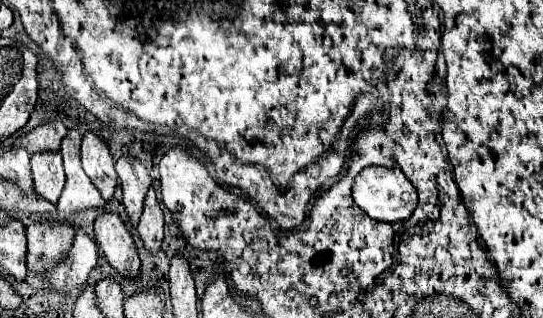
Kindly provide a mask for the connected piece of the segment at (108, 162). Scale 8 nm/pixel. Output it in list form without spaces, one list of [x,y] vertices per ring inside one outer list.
[[[87,133],[81,145],[81,161],[85,173],[99,189],[103,199],[111,201],[117,187],[117,173],[115,173],[115,161],[109,153],[109,145],[99,135]]]

